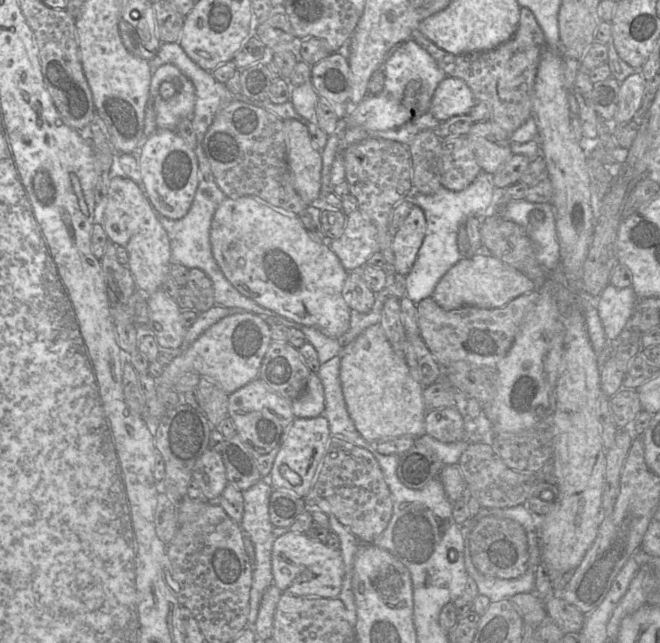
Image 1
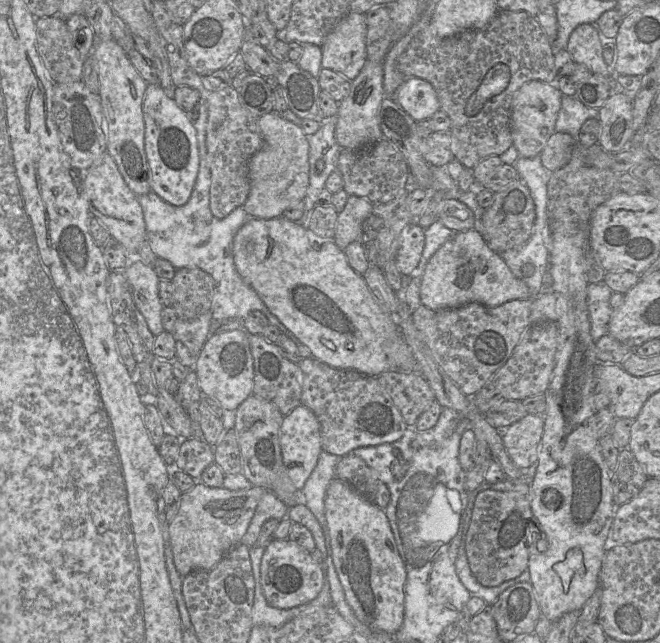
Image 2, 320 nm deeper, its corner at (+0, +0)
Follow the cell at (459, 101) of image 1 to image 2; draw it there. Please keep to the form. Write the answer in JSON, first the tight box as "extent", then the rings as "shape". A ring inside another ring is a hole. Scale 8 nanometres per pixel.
{"extent":[393,77,440,121],"shape":[[[407,77],[393,98],[415,121],[427,120],[440,109],[434,87],[418,77]]]}

